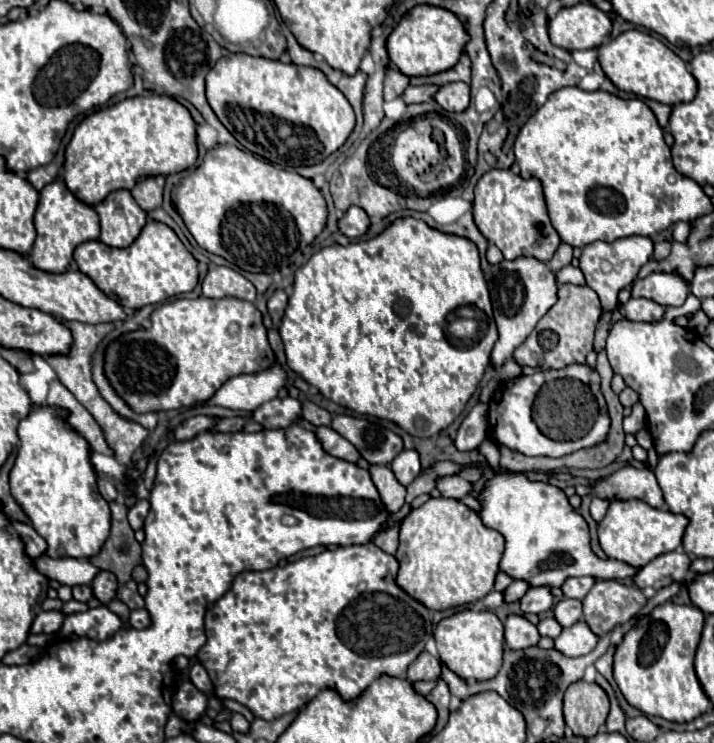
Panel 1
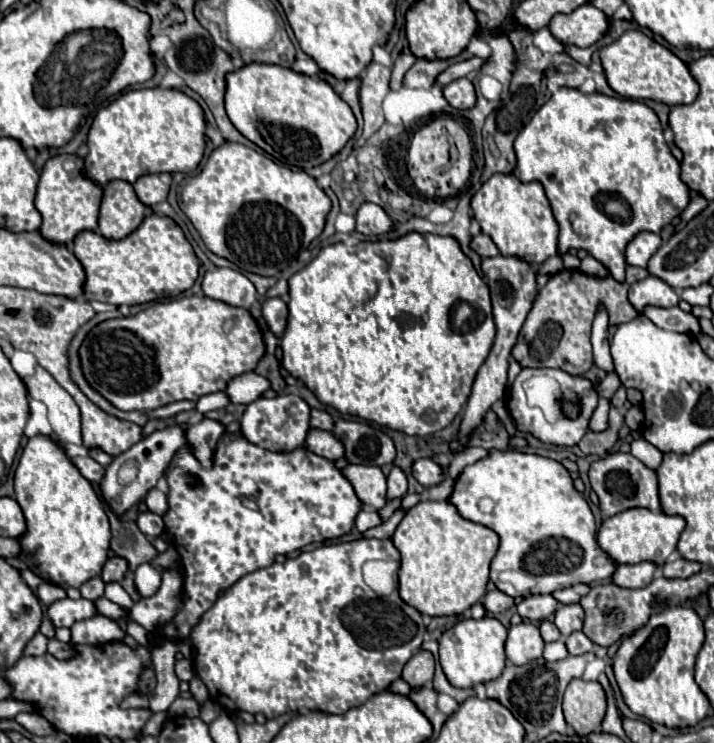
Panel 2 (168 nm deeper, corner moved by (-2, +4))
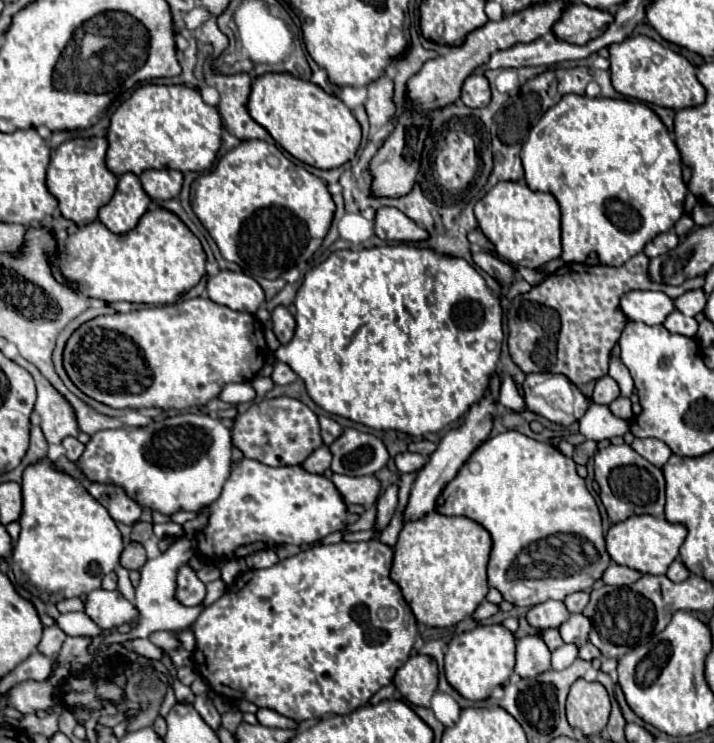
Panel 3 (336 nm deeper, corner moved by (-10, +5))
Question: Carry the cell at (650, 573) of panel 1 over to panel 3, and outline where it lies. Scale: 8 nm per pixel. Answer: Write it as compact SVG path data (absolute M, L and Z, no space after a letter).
M610 564L604 574L602 574L602 582L604 584L612 584L612 586L628 586L630 582L636 582L642 574L628 568L628 566L620 566L620 564Z

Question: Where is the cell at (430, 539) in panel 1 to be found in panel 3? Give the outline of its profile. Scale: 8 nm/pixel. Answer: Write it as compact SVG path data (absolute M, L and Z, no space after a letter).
M430 512L426 518L402 526L390 578L400 586L418 624L428 628L454 626L478 608L488 592L486 564L490 548L490 534L470 518Z

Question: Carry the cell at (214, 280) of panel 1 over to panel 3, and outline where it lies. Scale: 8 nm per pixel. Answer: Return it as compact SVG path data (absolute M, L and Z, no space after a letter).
M218 272L216 276L208 278L206 290L212 302L240 312L254 314L264 302L264 290L254 278L246 276L244 272Z

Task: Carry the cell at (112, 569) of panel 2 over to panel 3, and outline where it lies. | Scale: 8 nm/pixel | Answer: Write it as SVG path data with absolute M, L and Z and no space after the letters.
M130 542L124 548L124 552L120 556L120 562L128 570L140 570L144 566L144 562L146 562L146 550L144 550L144 546L138 544L138 542Z

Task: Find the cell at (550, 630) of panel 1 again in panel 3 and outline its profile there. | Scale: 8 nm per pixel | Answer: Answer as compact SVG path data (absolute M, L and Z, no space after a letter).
M544 630L540 636L542 636L542 640L546 642L546 646L550 648L550 652L556 650L556 648L560 648L560 646L564 644L562 638L560 638L560 634L558 634L558 630Z

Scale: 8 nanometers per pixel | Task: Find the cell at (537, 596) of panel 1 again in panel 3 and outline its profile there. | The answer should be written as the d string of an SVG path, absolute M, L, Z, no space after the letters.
M550 600L538 606L532 606L526 614L526 620L532 628L538 630L548 630L548 628L560 628L560 624L564 624L568 620L570 612L566 610L564 602L558 600Z

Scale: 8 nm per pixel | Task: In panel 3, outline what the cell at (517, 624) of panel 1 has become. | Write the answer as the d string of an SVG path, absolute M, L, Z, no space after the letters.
M524 636L516 642L516 674L520 678L536 678L550 670L550 650L540 636Z

